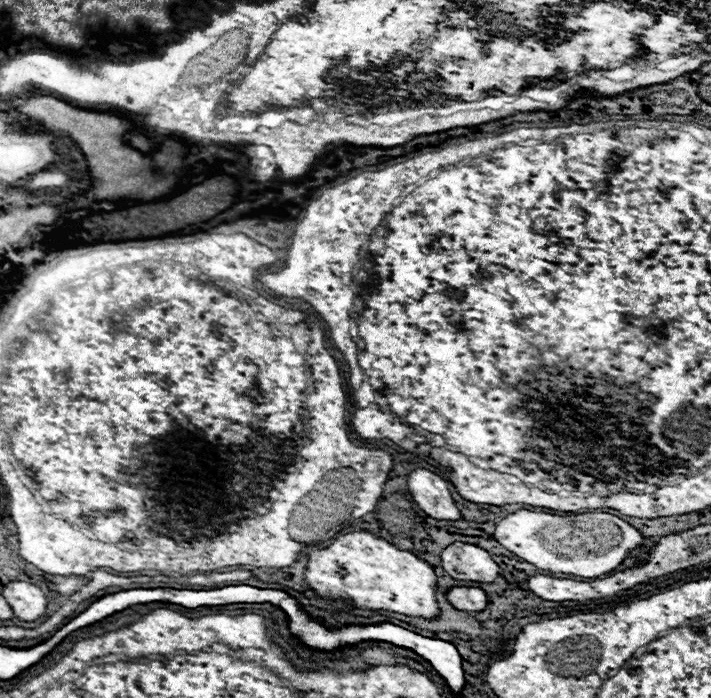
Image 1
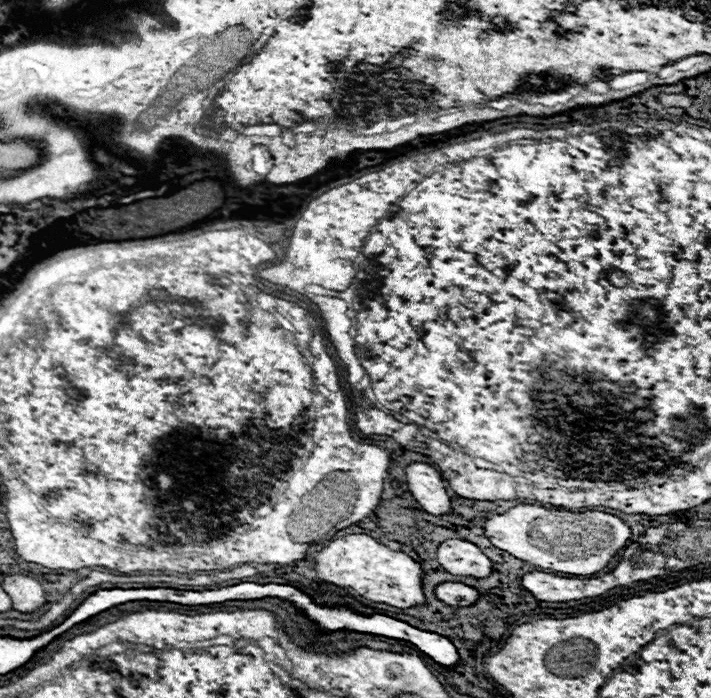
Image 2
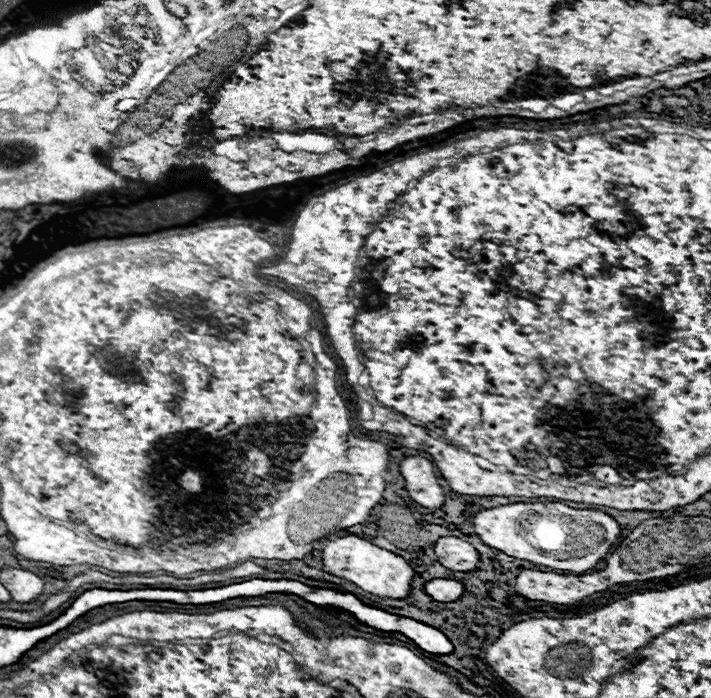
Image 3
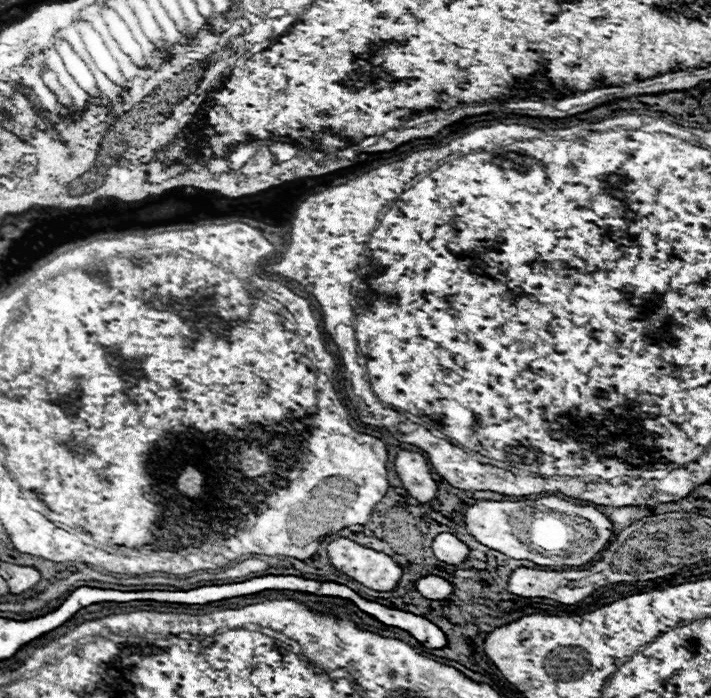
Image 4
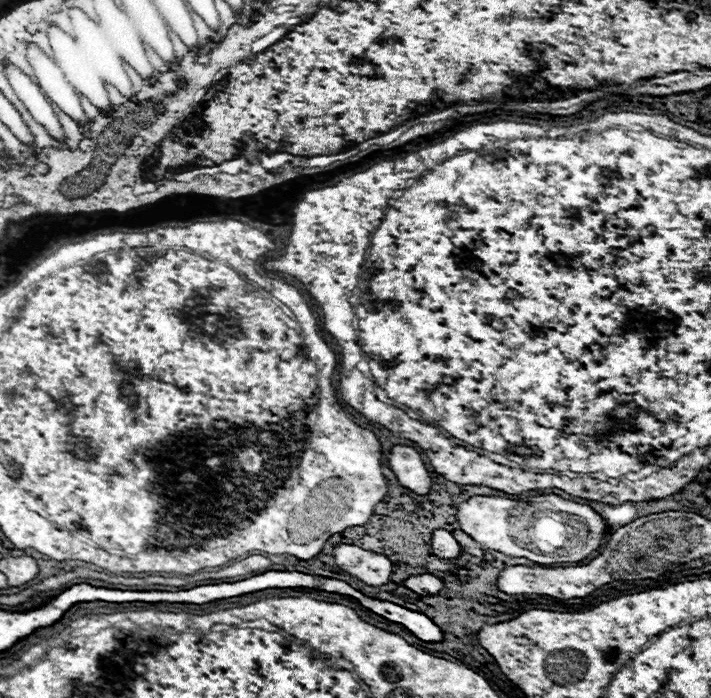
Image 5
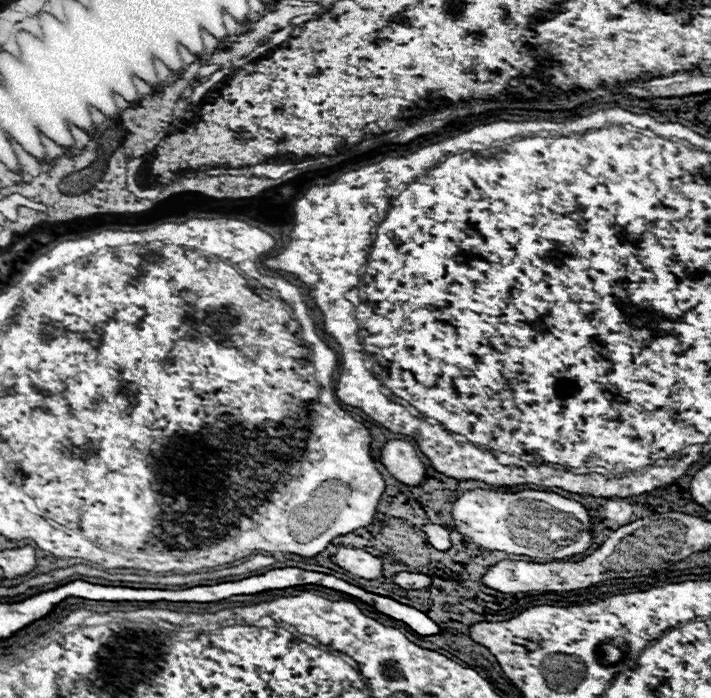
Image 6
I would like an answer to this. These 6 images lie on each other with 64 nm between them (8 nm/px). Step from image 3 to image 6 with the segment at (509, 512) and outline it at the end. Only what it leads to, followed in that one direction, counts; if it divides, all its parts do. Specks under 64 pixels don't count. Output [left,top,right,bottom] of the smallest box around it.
[452,490,590,562]

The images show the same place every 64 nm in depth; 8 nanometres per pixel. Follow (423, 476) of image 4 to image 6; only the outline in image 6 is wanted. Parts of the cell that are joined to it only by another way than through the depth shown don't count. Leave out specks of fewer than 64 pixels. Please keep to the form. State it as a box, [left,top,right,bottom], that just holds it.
[378,440,426,486]

